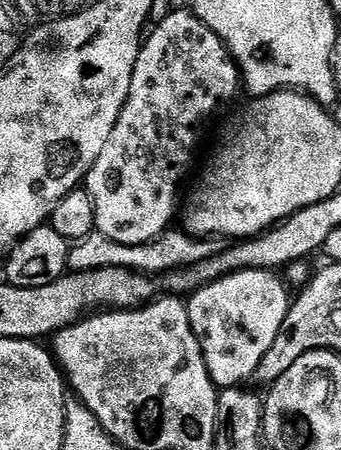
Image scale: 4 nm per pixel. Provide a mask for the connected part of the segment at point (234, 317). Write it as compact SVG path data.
M249 268L247 272L249 276L232 272L217 280L217 308L193 308L193 316L201 324L191 324L191 330L199 338L209 377L221 390L236 388L256 377L259 362L271 350L291 303L290 289L276 271Z

